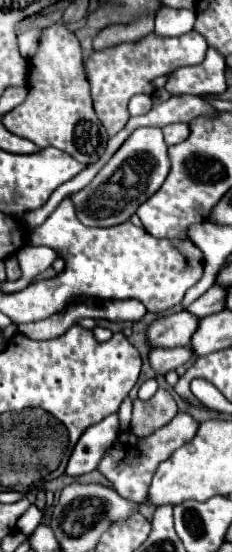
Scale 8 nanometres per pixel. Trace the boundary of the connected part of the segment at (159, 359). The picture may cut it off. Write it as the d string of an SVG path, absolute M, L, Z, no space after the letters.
M156 347L150 353L150 363L158 375L166 375L170 369L184 365L190 357L192 357L190 347L170 347L170 349Z

